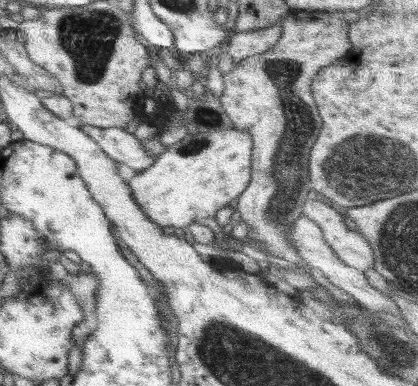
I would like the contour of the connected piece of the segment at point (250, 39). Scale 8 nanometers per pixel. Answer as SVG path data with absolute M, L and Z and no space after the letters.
M282 22L250 32L230 33L223 49L234 63L239 63L250 56L263 54L273 48L281 34L283 34Z

